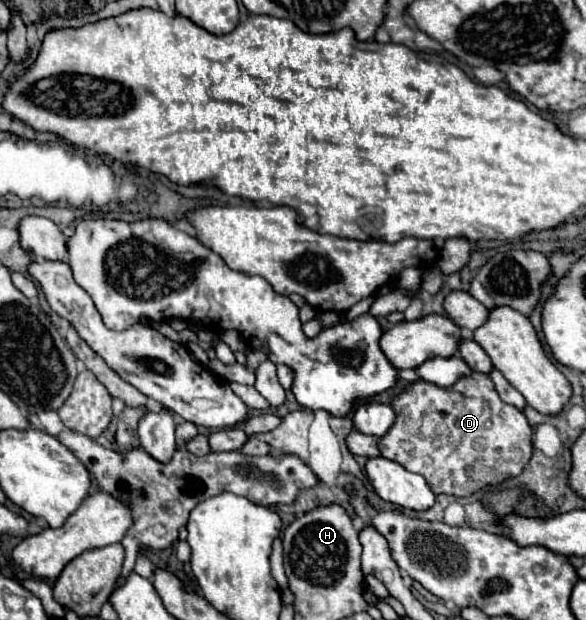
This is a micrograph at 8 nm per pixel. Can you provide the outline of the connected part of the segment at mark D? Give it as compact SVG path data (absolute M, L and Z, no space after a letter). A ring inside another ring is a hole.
M483 373L463 377L449 389L417 381L393 401L393 409L397 419L379 439L381 455L423 475L437 495L473 495L487 485L519 475L531 459L533 429L527 417L517 407L503 403L493 381Z

